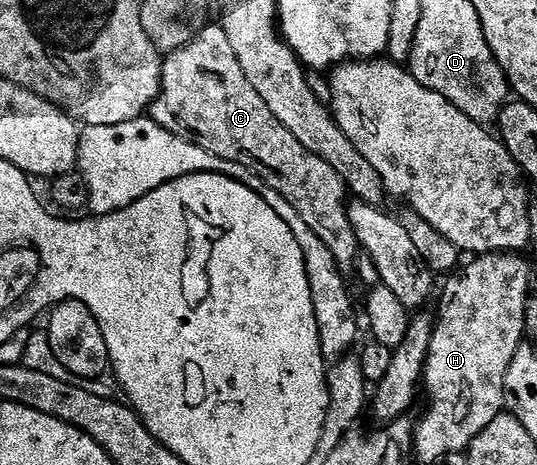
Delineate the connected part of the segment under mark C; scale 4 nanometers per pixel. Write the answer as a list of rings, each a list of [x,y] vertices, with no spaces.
[[[206,25],[186,47],[164,56],[161,92],[153,102],[151,118],[167,129],[167,133],[175,133],[175,137],[184,139],[191,136],[193,142],[207,149],[207,153],[251,169],[254,177],[258,180],[261,178],[301,218],[300,226],[311,229],[311,233],[315,233],[315,237],[319,237],[319,241],[331,249],[331,257],[335,257],[338,270],[342,273],[354,270],[359,244],[349,220],[349,203],[345,199],[347,183],[322,157],[308,152],[298,138],[271,113],[271,109],[267,109],[267,101],[263,101],[263,97],[255,93],[251,81],[247,81],[247,73],[243,73],[243,65],[239,65],[239,57],[235,57],[235,49],[231,49],[231,41],[227,41],[227,33],[220,25]]]

